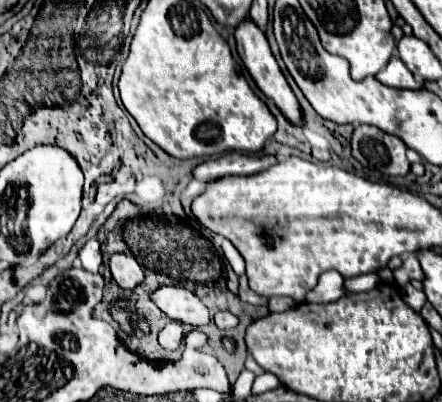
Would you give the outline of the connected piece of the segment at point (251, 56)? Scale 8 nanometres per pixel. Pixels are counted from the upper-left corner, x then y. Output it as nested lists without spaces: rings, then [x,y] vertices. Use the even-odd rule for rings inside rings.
[[[246,20],[242,22],[240,26],[236,26],[234,30],[234,36],[236,36],[236,50],[238,50],[238,56],[242,58],[242,62],[246,64],[252,80],[256,82],[256,86],[278,106],[278,110],[284,114],[284,118],[292,124],[292,126],[302,126],[302,116],[304,116],[304,110],[300,106],[300,102],[296,100],[290,84],[286,82],[276,58],[272,56],[272,50],[268,46],[268,40],[264,36],[264,32],[258,30],[258,26],[252,22],[252,20]]]

